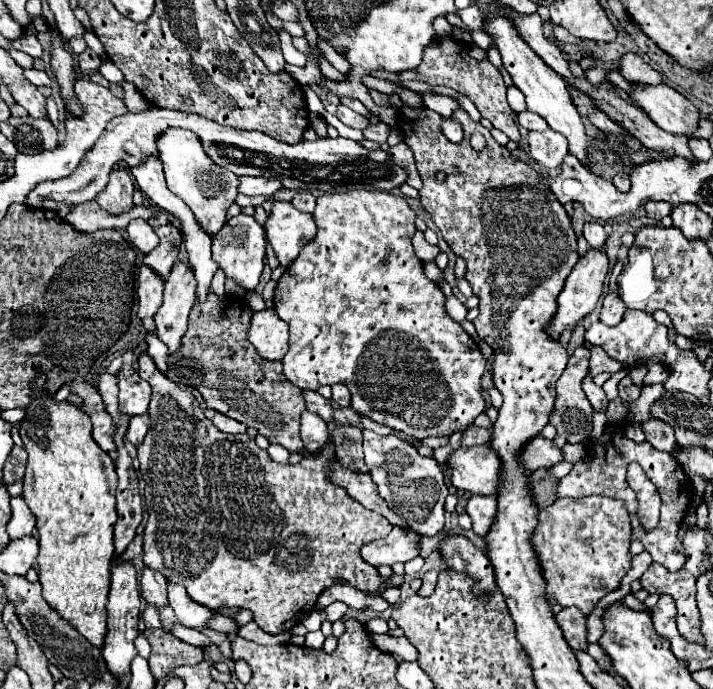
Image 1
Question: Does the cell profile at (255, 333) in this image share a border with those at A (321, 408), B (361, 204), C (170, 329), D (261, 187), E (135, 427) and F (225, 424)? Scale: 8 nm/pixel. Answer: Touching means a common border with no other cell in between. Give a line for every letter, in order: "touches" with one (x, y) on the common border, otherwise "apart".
A: apart
B: touches (288, 330)
C: apart
D: apart
E: apart
F: apart

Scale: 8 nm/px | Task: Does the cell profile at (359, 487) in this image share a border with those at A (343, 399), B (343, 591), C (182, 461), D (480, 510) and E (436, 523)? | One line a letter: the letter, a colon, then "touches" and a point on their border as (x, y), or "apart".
A: apart
B: apart
C: touches (355, 498)
D: apart
E: touches (386, 502)

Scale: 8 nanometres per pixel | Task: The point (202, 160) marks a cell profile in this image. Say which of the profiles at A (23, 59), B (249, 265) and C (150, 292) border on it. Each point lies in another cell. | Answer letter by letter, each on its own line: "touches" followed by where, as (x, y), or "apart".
A: apart
B: touches (219, 229)
C: apart

